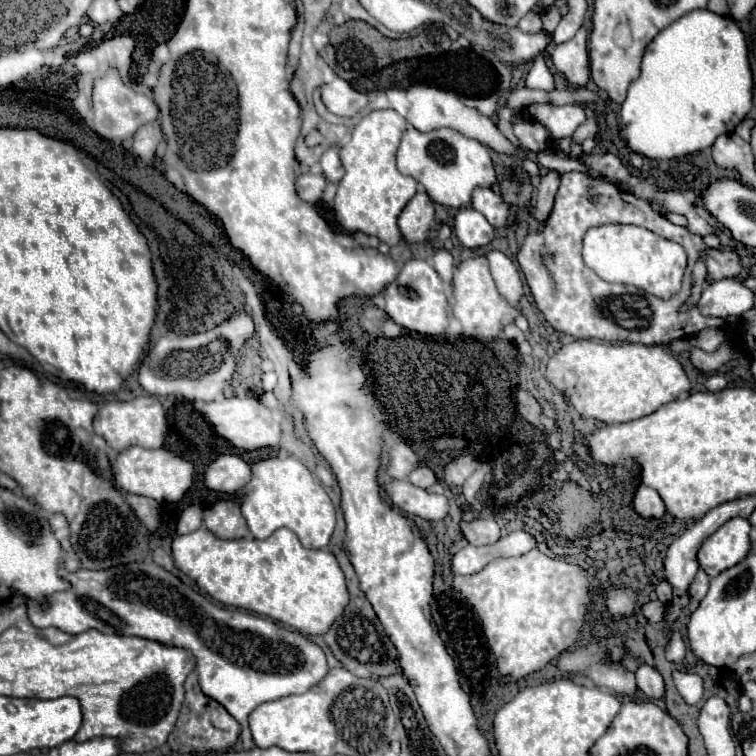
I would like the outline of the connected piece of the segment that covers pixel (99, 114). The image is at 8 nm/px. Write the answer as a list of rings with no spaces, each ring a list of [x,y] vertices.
[[[114,68],[108,70],[104,78],[94,82],[92,98],[94,98],[94,120],[100,128],[100,134],[108,140],[128,140],[136,134],[140,126],[144,126],[146,122],[154,122],[158,118],[158,108],[152,102],[152,98],[126,88]]]

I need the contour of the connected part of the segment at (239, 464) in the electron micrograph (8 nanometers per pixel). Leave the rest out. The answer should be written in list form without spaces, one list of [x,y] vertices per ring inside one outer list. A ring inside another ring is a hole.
[[[234,454],[218,456],[204,470],[204,484],[208,490],[220,494],[234,494],[250,480],[250,466]]]

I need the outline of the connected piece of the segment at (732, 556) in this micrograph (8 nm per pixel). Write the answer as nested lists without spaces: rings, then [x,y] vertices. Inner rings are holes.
[[[732,518],[722,524],[712,536],[704,540],[698,550],[698,564],[710,576],[736,566],[746,558],[750,550],[750,522],[744,518]]]

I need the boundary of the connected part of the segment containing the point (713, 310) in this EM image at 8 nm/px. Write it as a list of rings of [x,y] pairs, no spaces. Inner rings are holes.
[[[724,278],[716,280],[714,284],[706,286],[696,308],[702,316],[714,318],[728,318],[728,316],[742,316],[754,304],[754,296],[738,278]]]

